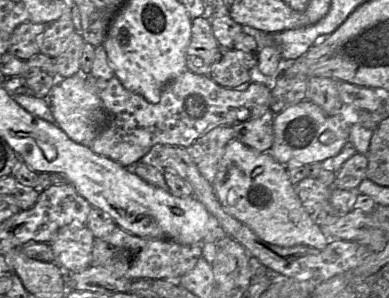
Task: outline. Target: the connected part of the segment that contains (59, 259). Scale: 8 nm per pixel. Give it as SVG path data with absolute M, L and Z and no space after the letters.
M87 226L59 230L50 243L55 263L66 274L87 269L92 263L94 241L95 237Z

